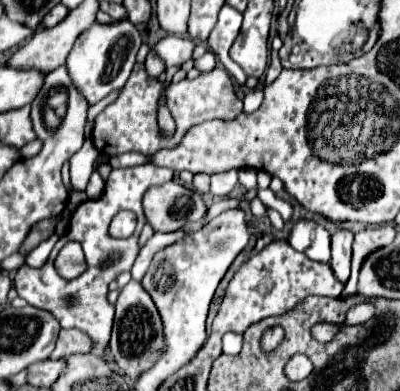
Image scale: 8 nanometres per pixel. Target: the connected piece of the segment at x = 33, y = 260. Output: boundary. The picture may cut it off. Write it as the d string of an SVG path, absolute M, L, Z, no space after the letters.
M52 234L48 240L44 240L40 246L36 246L36 248L26 256L26 264L32 266L32 268L40 268L40 266L44 266L44 262L48 260L48 254L50 254L50 250L54 248L56 240L58 240L58 236Z

